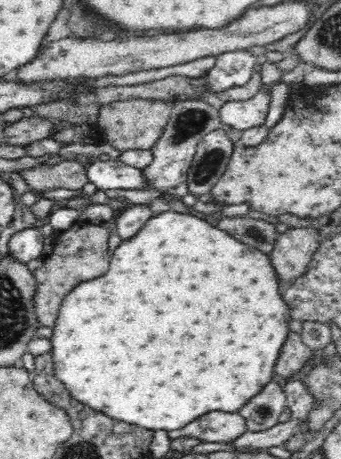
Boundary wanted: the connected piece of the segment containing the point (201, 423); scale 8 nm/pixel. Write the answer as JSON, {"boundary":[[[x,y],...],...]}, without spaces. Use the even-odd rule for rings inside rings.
{"boundary":[[[209,412],[191,420],[189,424],[184,424],[181,428],[168,431],[167,436],[170,441],[191,436],[201,442],[229,443],[247,431],[246,420],[238,412]]]}

